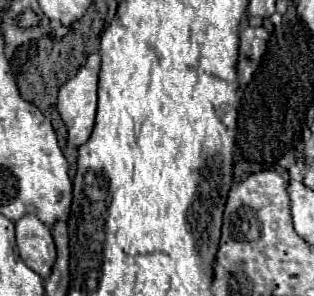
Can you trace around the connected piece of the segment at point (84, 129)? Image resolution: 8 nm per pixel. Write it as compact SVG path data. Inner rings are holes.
M91 54L85 66L81 66L79 72L59 90L57 110L69 130L67 142L73 146L85 144L93 132L97 112L99 70L101 70L101 56Z

